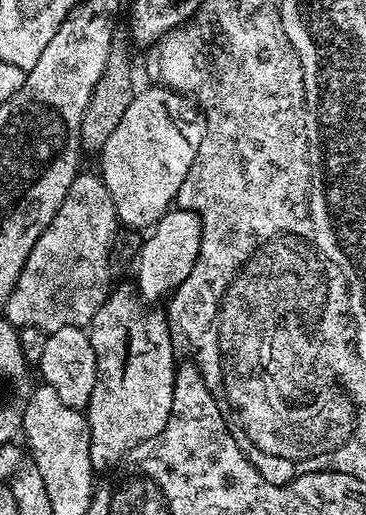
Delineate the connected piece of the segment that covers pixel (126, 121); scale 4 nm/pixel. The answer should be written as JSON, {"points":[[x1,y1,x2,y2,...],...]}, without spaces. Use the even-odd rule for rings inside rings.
{"points":[[151,87,137,91,130,106,126,106,126,114,122,114,122,122,114,126,114,134,106,138,98,153,98,175,110,190,117,221,137,230,151,229,173,207,204,137,203,115,185,93]]}

